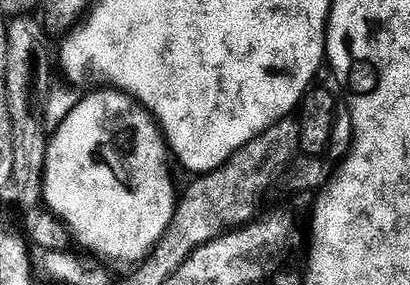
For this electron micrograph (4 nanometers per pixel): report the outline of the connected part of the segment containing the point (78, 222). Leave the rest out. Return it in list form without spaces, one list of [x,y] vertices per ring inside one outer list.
[[[112,87],[99,91],[101,93],[92,93],[89,97],[81,96],[74,111],[51,134],[42,201],[64,222],[77,246],[85,245],[80,247],[89,254],[99,255],[105,262],[121,261],[132,267],[151,254],[170,227],[178,202],[178,189],[176,191],[172,173],[168,170],[170,149],[156,118],[129,94]]]

